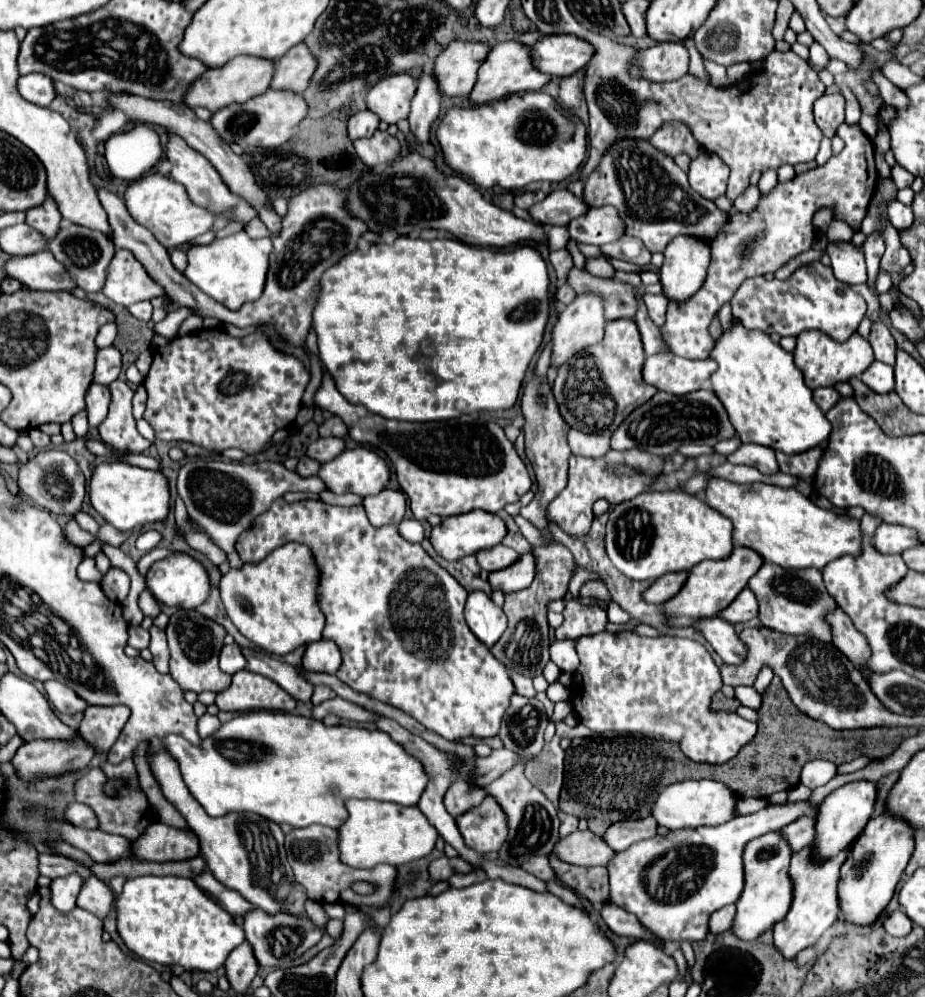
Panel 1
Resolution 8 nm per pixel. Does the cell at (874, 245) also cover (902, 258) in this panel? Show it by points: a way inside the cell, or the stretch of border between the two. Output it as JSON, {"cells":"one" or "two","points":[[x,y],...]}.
{"cells":"two","points":[[879,270],[879,264],[882,255],[884,255],[886,250],[885,234],[881,230]]}

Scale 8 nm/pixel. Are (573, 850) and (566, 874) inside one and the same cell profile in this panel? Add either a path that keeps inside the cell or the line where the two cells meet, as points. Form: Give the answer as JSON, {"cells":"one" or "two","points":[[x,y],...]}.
{"cells":"two","points":[[551,854],[554,854],[555,858],[559,859],[559,862],[564,862],[570,865],[580,867],[606,866]]}

